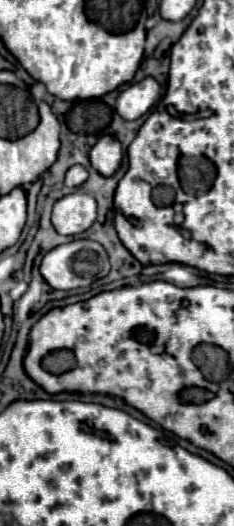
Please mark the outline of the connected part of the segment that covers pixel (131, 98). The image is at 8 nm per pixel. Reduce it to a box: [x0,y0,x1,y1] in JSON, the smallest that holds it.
[117,78,161,120]

